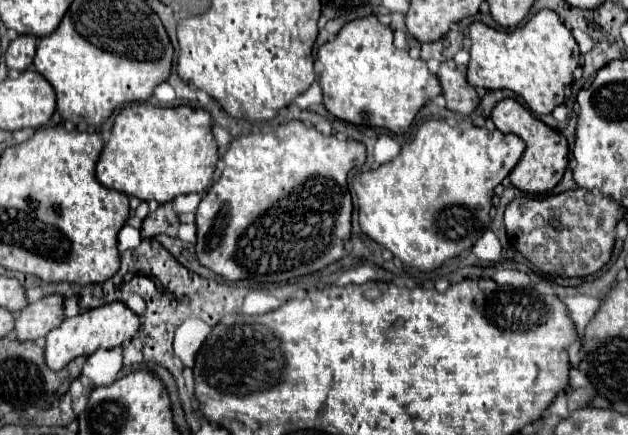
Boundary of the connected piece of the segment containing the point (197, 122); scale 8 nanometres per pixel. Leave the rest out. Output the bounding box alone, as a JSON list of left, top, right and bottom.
[97,104,219,204]

